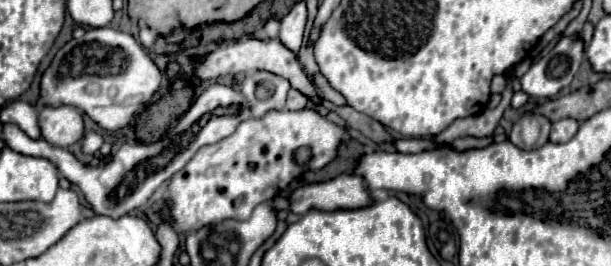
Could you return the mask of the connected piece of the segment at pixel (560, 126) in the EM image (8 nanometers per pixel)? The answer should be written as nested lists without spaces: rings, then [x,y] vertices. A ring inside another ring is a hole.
[[[560,119],[556,123],[552,123],[552,133],[550,133],[550,141],[552,143],[566,143],[568,139],[572,139],[572,135],[576,135],[580,123],[576,119]]]

